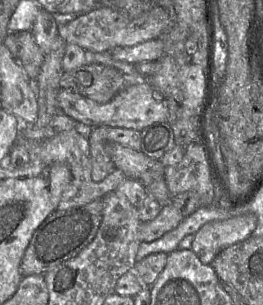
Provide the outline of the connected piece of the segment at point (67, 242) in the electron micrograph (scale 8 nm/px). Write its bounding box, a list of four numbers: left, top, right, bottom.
[21,199,103,276]

